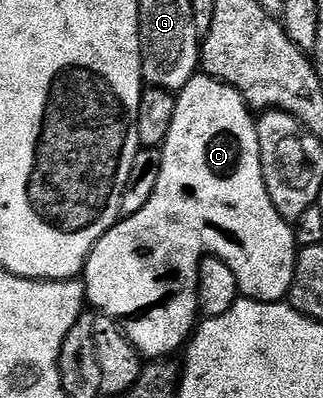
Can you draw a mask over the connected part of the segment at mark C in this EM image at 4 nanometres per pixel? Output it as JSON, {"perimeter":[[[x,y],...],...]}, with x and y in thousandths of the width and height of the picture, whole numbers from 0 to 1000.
{"perimeter":[[[607,183],[563,229],[551,231],[536,284],[536,317],[523,322],[523,344],[505,357],[498,372],[505,402],[498,405],[498,445],[486,445],[486,475],[474,475],[474,495],[461,495],[461,515],[437,525],[437,535],[412,535],[372,548],[356,568],[300,606],[282,641],[257,671],[254,706],[269,721],[269,761],[307,779],[310,794],[368,804],[393,852],[427,877],[433,894],[455,907],[505,907],[588,854],[619,799],[616,779],[616,658],[644,646],[697,656],[709,676],[734,696],[743,734],[768,751],[789,751],[799,761],[858,761],[885,754],[901,736],[907,696],[913,693],[913,656],[920,648],[920,613],[904,563],[889,560],[858,535],[845,505],[833,505],[833,485],[820,475],[820,445],[808,425],[808,374],[796,344],[796,309],[783,281],[765,259],[718,219],[656,198],[650,188]]]}

